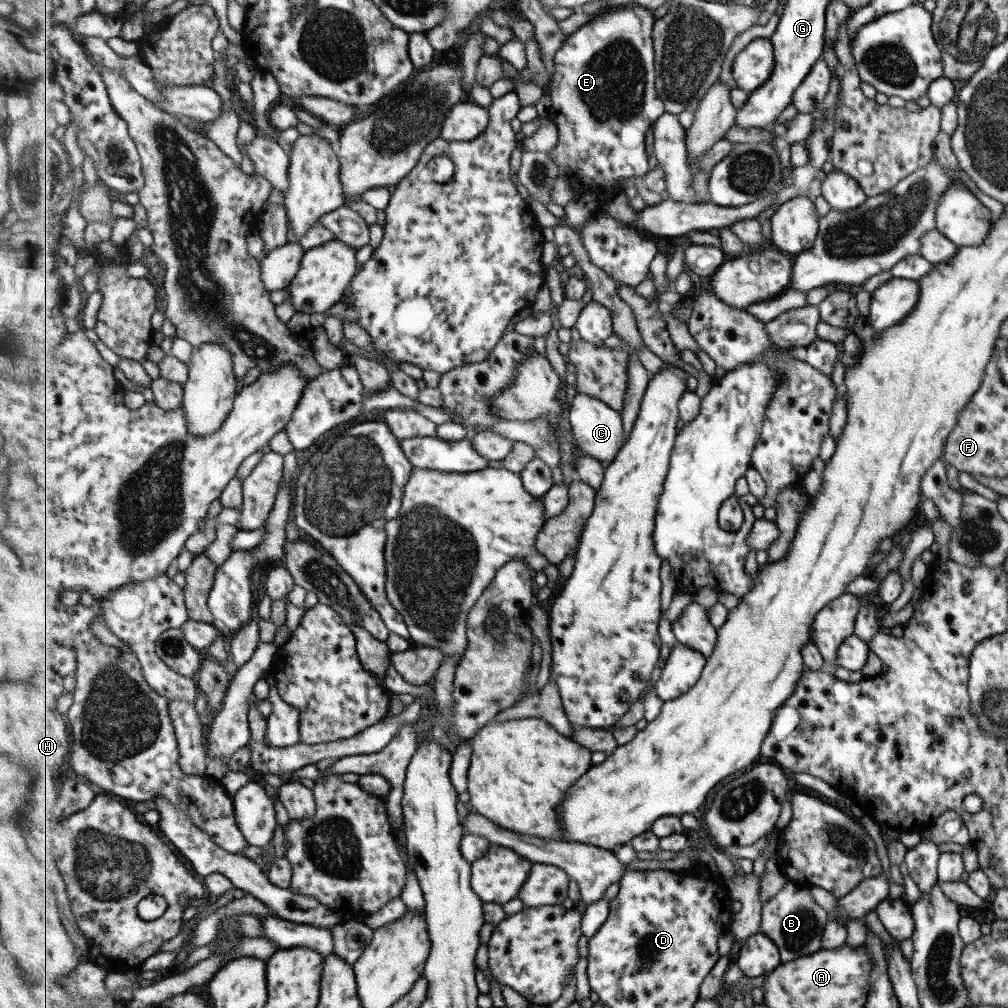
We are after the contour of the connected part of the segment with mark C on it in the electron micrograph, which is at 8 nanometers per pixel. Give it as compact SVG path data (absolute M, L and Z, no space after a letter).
M576 392L570 402L570 423L579 448L603 464L613 463L625 441L622 413L611 408L606 402L582 392Z

